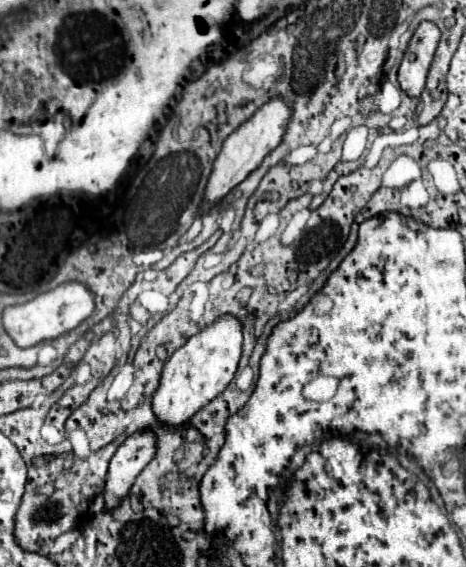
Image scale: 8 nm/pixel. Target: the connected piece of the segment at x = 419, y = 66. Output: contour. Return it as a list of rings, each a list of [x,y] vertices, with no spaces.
[[[428,21],[420,23],[416,33],[412,35],[402,65],[398,69],[400,87],[410,97],[418,97],[422,93],[438,41],[440,41],[440,29]]]

